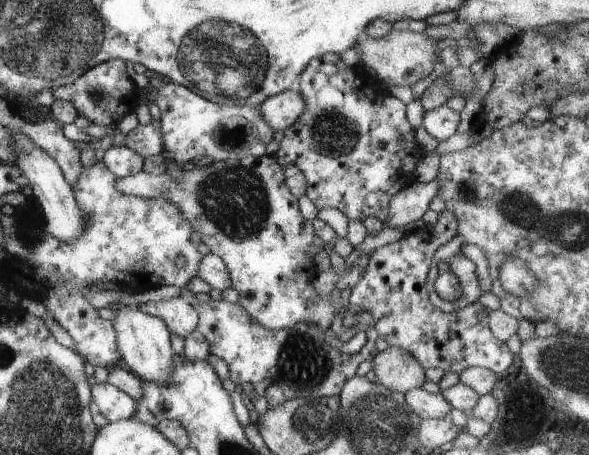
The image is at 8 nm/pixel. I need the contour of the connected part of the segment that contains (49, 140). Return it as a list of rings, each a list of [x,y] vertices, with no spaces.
[[[47,117],[45,120],[31,125],[24,120],[21,133],[27,135],[35,145],[39,145],[47,155],[51,155],[55,159],[65,181],[71,187],[77,183],[82,170],[81,154],[75,147],[74,141],[65,137],[63,127],[57,121]]]

